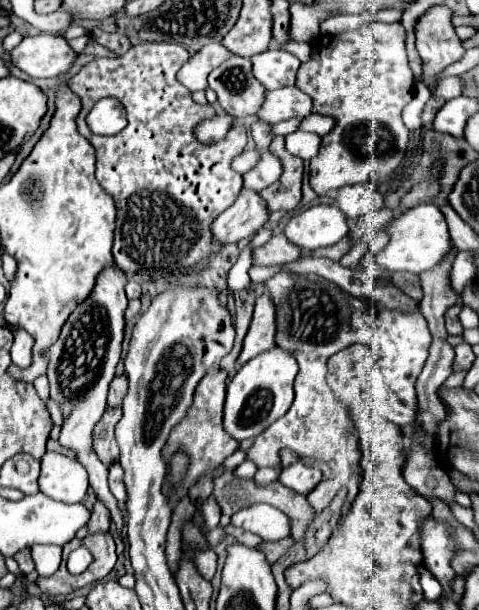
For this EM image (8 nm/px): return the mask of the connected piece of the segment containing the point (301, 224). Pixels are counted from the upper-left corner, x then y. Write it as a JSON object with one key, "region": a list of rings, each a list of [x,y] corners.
{"region":[[[317,205],[291,217],[285,235],[305,251],[335,245],[349,233],[347,217],[337,205]]]}

